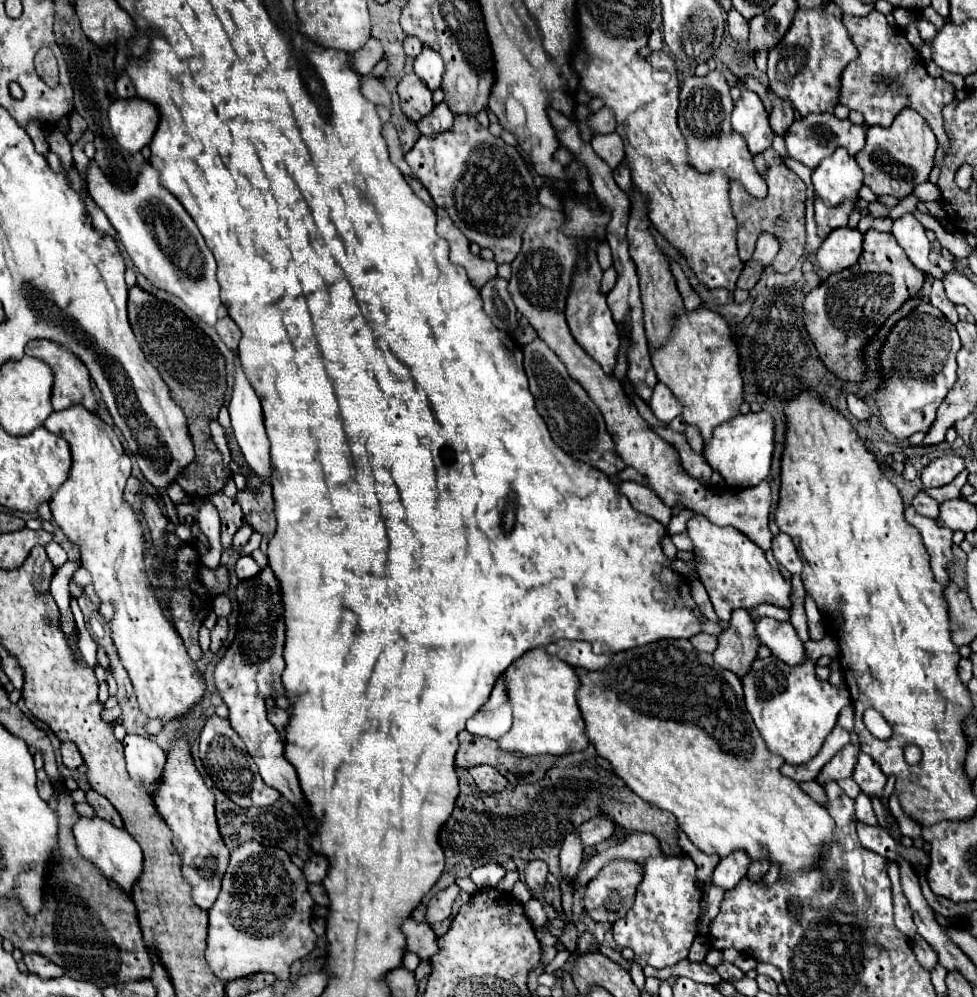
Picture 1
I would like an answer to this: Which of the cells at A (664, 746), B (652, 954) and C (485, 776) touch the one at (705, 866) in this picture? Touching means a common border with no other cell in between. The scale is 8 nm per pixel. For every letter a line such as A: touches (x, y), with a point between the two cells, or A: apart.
A: touches (697, 846)
B: touches (695, 873)
C: apart

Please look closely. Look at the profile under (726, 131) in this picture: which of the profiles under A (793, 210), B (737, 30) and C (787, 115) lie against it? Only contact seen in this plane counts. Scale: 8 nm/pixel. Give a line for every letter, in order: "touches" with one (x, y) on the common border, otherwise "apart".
A: touches (747, 192)
B: apart
C: apart

